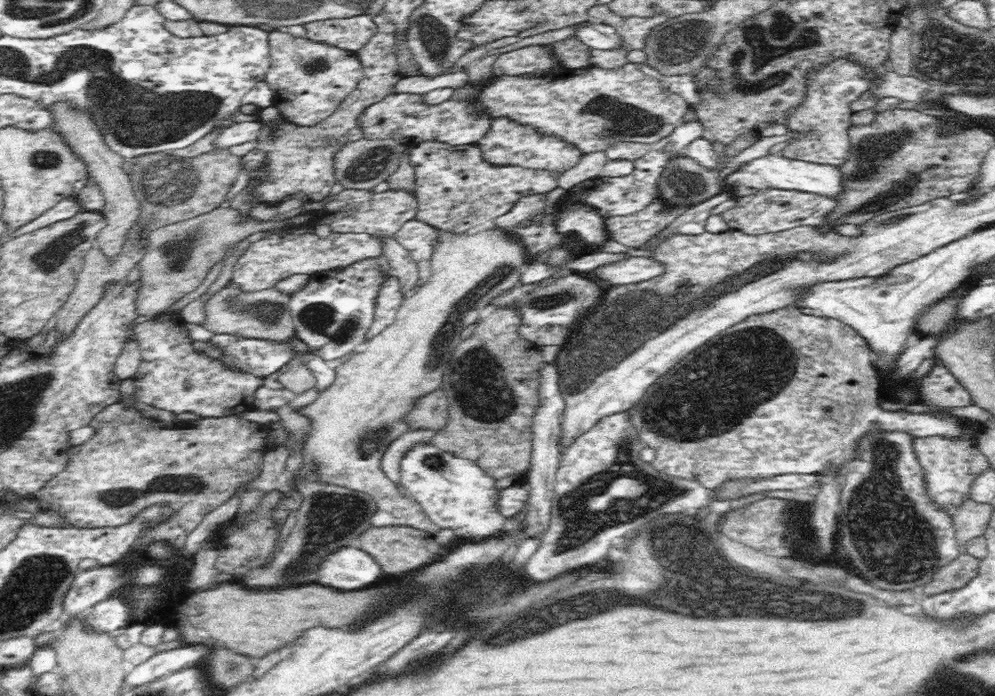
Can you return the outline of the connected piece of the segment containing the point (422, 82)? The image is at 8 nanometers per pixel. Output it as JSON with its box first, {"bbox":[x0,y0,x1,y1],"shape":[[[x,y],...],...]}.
{"bbox":[394,72,470,96],"shape":[[[456,72],[456,74],[448,74],[444,78],[426,78],[426,76],[414,76],[414,78],[402,78],[394,92],[396,94],[422,94],[426,96],[428,92],[434,92],[438,88],[462,88],[470,82],[470,76],[464,72]]]}

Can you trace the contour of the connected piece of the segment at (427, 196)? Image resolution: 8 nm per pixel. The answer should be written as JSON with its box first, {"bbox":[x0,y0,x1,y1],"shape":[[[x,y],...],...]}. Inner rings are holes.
{"bbox":[408,140,562,234],"shape":[[[424,140],[418,146],[408,146],[408,164],[414,168],[414,196],[418,198],[416,220],[426,222],[440,232],[466,232],[470,224],[472,234],[490,230],[496,218],[512,210],[514,202],[524,194],[548,194],[558,188],[562,172],[538,170],[524,166],[492,164],[484,158],[482,146],[450,146],[438,140]],[[472,212],[472,222],[468,216]]]}

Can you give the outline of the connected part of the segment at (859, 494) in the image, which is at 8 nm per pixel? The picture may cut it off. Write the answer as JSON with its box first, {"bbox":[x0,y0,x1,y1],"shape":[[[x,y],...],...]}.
{"bbox":[838,430,960,590],"shape":[[[870,430],[868,434],[864,434],[862,438],[858,438],[856,442],[856,460],[848,462],[842,466],[842,476],[844,476],[844,484],[842,484],[842,496],[840,496],[840,506],[842,512],[838,514],[838,542],[842,544],[844,552],[848,554],[852,566],[854,566],[854,574],[862,576],[864,580],[868,580],[872,586],[876,588],[884,588],[884,590],[912,590],[916,586],[922,586],[926,582],[932,582],[932,578],[944,568],[948,566],[952,560],[956,560],[960,556],[960,546],[956,544],[956,526],[954,526],[954,518],[952,518],[952,510],[944,508],[942,504],[938,504],[934,498],[930,498],[928,494],[928,482],[926,482],[926,472],[920,466],[918,454],[916,454],[916,436],[906,432],[906,430]]]}

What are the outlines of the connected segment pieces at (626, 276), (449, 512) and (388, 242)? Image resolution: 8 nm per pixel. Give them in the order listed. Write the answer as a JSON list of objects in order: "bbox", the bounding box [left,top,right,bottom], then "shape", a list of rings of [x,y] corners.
[{"bbox":[590,258,666,288],"shape":[[[628,258],[628,260],[616,262],[616,264],[602,266],[602,268],[594,270],[590,276],[596,278],[598,282],[604,282],[610,288],[610,286],[642,284],[642,282],[654,280],[658,276],[664,276],[664,274],[666,274],[666,264],[660,260]]]},{"bbox":[400,444,508,542],"shape":[[[436,444],[414,446],[400,464],[400,474],[404,494],[420,504],[434,526],[454,530],[456,538],[462,542],[484,542],[506,534],[508,518],[500,512],[498,500],[502,490],[496,490],[498,478],[492,476],[492,472],[484,472],[480,464],[456,458],[454,454],[440,450]]]},{"bbox":[380,238,420,294],"shape":[[[380,238],[384,242],[384,256],[392,266],[392,276],[400,280],[402,292],[406,294],[412,288],[420,286],[418,280],[418,262],[396,242],[396,238]]]}]

